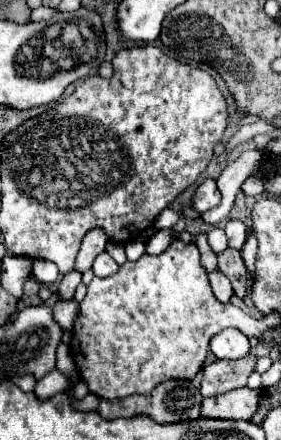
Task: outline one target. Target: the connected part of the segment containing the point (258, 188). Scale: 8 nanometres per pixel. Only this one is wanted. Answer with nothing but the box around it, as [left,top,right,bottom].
[241,176,265,196]

